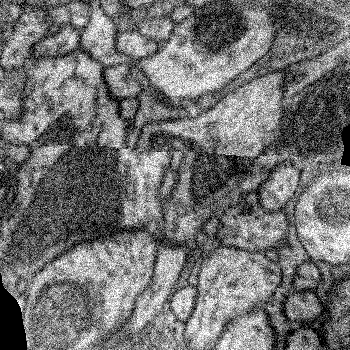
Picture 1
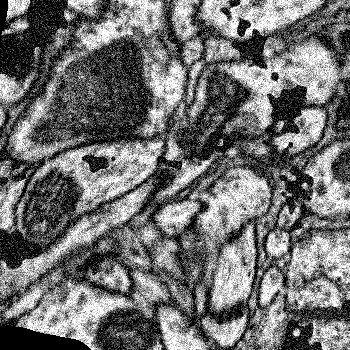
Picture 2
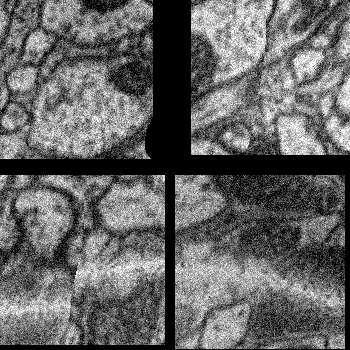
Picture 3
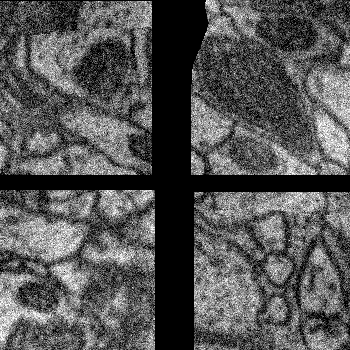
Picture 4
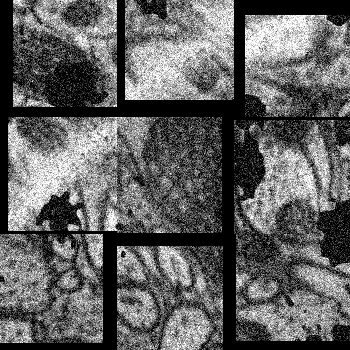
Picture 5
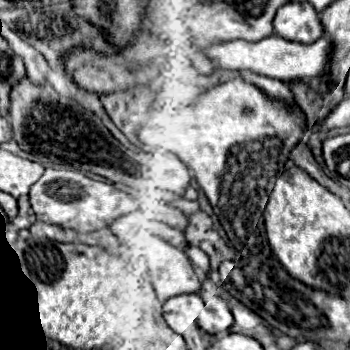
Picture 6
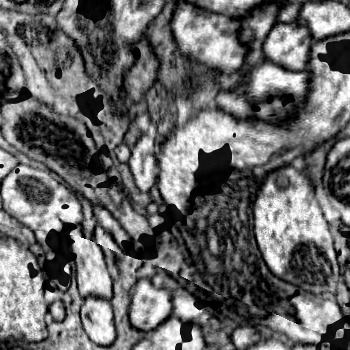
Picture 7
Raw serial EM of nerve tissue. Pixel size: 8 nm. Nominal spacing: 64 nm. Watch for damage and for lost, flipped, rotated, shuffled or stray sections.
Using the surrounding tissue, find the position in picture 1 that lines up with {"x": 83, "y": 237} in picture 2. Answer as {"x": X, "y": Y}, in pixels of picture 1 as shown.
{"x": 126, "y": 335}

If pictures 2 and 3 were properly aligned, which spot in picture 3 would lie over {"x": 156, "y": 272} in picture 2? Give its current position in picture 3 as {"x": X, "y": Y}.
{"x": 283, "y": 104}

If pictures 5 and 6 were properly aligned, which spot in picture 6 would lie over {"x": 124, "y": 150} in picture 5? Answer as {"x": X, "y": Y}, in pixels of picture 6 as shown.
{"x": 195, "y": 186}

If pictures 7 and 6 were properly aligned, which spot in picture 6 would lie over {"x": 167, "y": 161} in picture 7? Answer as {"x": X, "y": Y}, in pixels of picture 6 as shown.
{"x": 198, "y": 140}

